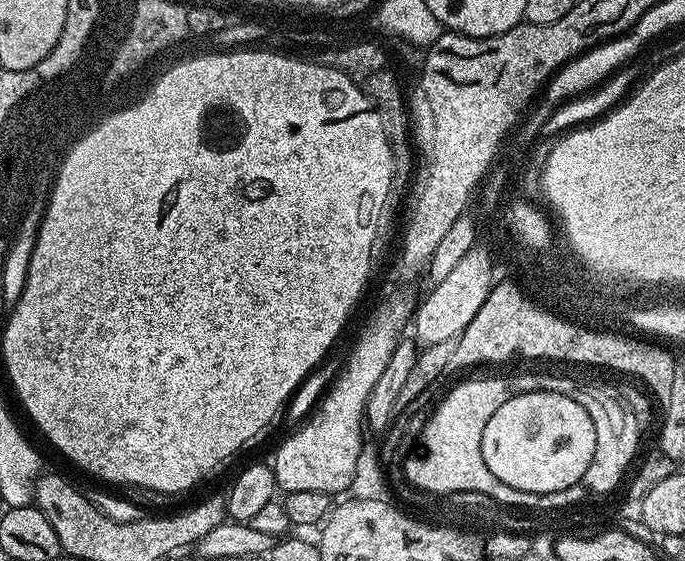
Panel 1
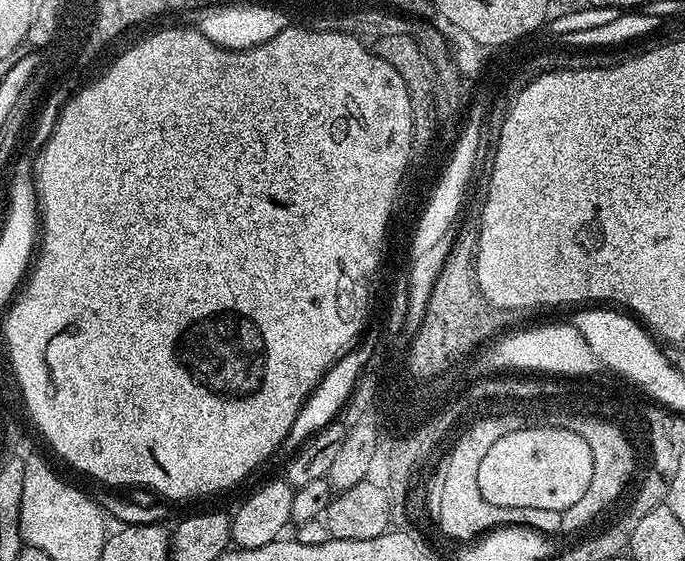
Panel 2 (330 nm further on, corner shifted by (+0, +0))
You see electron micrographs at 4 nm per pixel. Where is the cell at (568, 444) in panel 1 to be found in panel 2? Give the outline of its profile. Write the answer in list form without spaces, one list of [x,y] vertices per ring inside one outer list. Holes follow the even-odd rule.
[[[534,427],[516,429],[490,446],[478,468],[478,490],[486,502],[502,507],[534,507],[567,512],[575,506],[591,482],[594,462],[586,438],[574,430]]]

